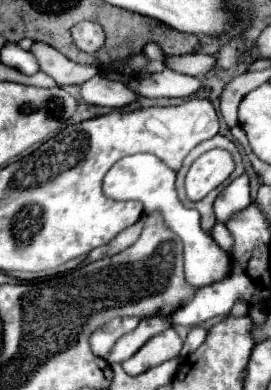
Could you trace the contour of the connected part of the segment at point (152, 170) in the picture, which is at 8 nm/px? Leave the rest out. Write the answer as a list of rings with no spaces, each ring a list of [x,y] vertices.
[[[132,154],[116,162],[106,178],[104,178],[104,194],[114,200],[138,200],[144,204],[144,212],[160,212],[164,218],[164,224],[180,236],[184,244],[184,272],[186,272],[186,282],[192,284],[194,288],[206,286],[210,282],[216,282],[224,276],[228,270],[230,258],[228,254],[210,238],[208,232],[200,228],[200,214],[192,208],[186,208],[174,188],[176,174],[156,156],[152,154]]]

